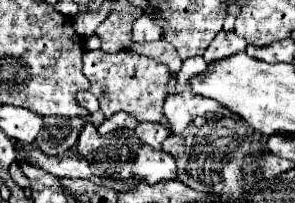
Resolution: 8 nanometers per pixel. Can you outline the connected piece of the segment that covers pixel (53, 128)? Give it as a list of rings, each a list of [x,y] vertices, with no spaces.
[[[48,116],[44,118],[44,128],[40,130],[38,138],[36,138],[36,146],[48,154],[64,154],[66,150],[76,146],[78,134],[84,128],[84,120],[82,118],[54,118]]]

